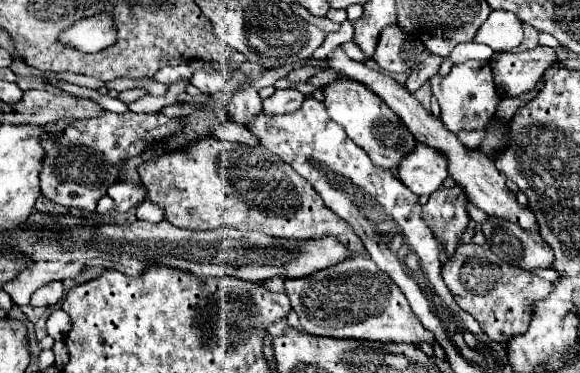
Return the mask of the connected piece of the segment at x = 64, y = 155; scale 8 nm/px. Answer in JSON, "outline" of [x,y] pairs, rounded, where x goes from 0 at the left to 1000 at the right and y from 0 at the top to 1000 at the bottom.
{"outline":[[[188,303],[167,319],[136,319],[119,335],[95,383],[78,383],[78,426],[71,464],[71,512],[91,544],[164,566],[167,539],[184,517],[212,458],[216,421],[243,416],[253,394],[278,383],[278,373],[309,357],[316,335],[309,319],[291,319],[281,303]]]}

